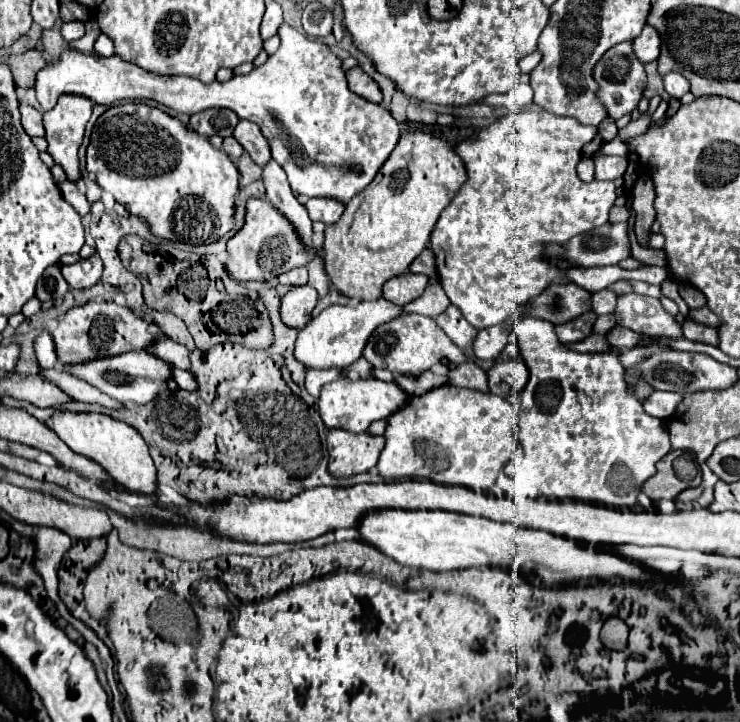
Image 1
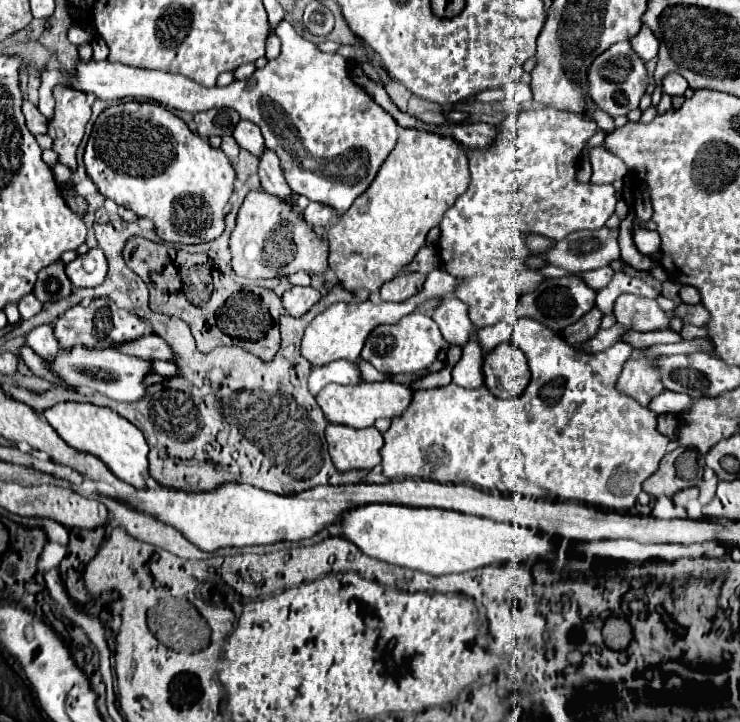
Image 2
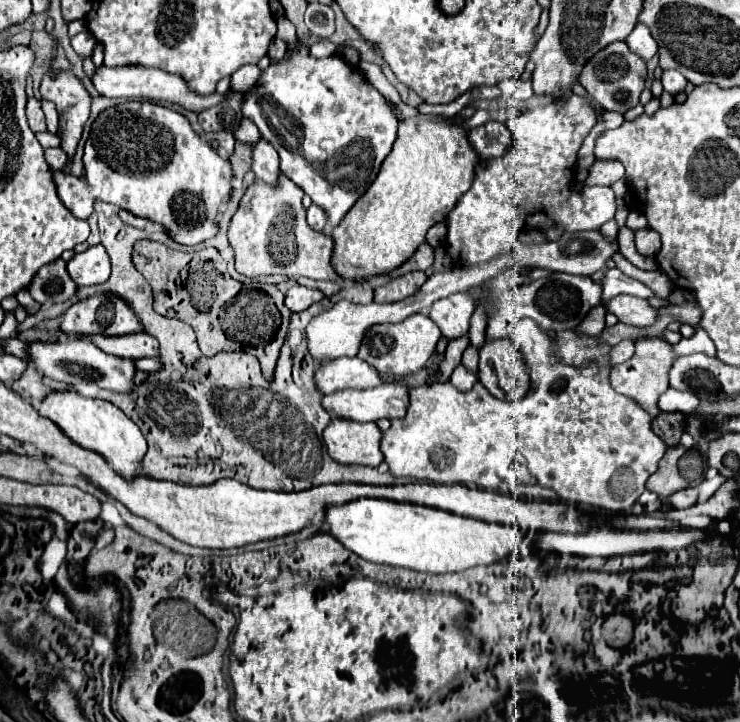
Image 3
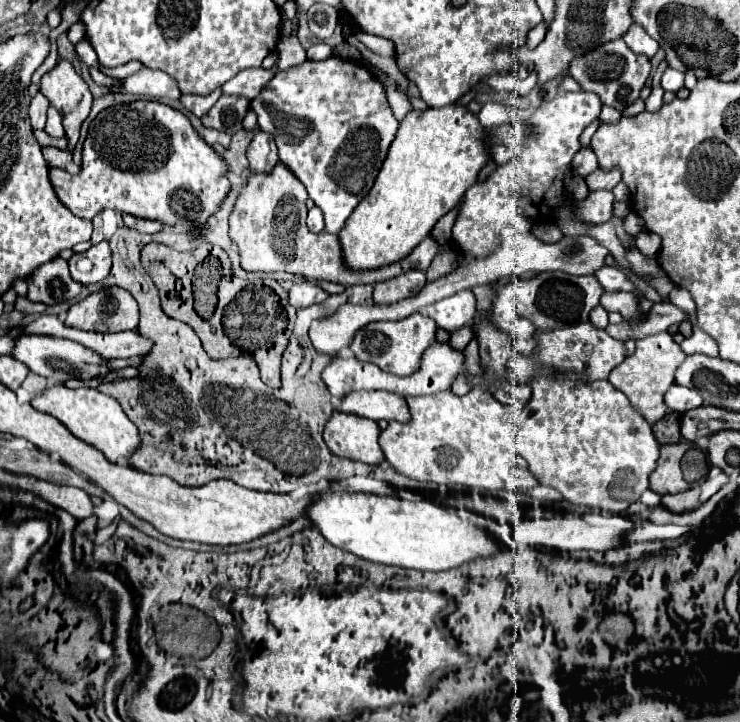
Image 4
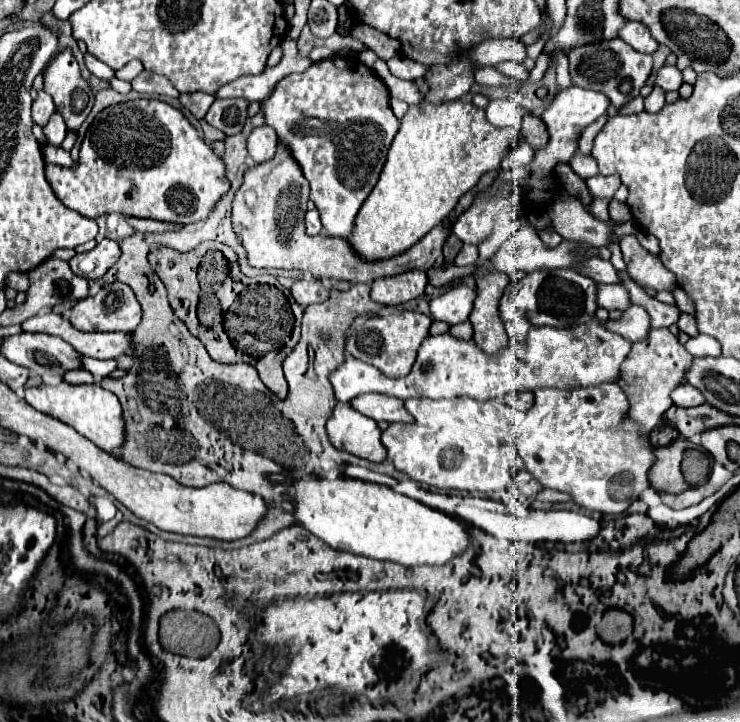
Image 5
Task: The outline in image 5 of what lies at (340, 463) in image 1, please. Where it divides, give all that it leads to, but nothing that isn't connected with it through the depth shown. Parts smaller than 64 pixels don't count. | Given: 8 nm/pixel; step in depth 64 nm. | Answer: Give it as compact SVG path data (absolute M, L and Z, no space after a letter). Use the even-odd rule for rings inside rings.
M336 404L326 430L336 448L372 462L382 462L386 458L386 446L382 446L378 424L358 414L348 404Z

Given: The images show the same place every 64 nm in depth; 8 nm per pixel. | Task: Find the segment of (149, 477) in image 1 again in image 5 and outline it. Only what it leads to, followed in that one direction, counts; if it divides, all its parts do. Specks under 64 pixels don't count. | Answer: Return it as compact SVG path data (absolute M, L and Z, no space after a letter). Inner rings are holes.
M60 382L58 386L32 386L26 388L24 400L34 406L38 412L48 414L68 426L72 426L78 434L94 442L98 448L102 448L108 454L116 454L118 446L124 442L124 418L122 418L122 408L116 398L116 394L110 394L98 384L68 384Z

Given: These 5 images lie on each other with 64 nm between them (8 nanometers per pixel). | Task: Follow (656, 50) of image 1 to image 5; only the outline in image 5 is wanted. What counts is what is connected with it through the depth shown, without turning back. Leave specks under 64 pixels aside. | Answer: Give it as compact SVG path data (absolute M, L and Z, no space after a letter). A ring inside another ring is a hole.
M626 22L624 28L618 32L618 36L634 50L644 54L652 54L658 48L658 42L652 38L650 30L646 30L646 26L642 26L640 22Z

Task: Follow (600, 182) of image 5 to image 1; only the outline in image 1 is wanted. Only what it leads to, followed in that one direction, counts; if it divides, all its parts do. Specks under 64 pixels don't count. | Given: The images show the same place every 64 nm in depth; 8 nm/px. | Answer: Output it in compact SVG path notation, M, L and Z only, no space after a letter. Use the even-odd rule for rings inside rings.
M596 152L592 160L596 166L596 180L616 180L626 172L628 166L628 160L624 156L606 156Z

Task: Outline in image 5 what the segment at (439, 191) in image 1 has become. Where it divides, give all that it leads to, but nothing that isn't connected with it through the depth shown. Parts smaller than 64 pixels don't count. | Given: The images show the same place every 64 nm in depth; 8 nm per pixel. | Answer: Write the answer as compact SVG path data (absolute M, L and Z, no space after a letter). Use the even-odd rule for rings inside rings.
M422 96L418 110L410 106L404 118L400 120L400 130L392 140L388 150L388 160L382 168L380 180L366 198L358 218L354 222L354 230L348 236L354 250L368 260L376 258L392 258L408 250L414 242L418 242L424 234L428 234L434 226L438 226L458 204L458 200L472 190L480 178L490 170L500 170L502 162L508 158L516 140L520 140L518 128L496 128L486 120L486 112L476 108L474 104L464 104L462 100L448 100L434 104Z

